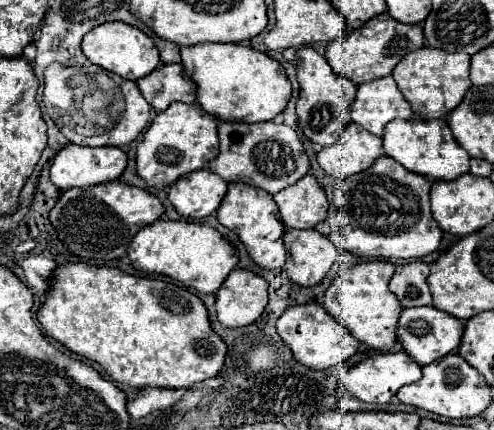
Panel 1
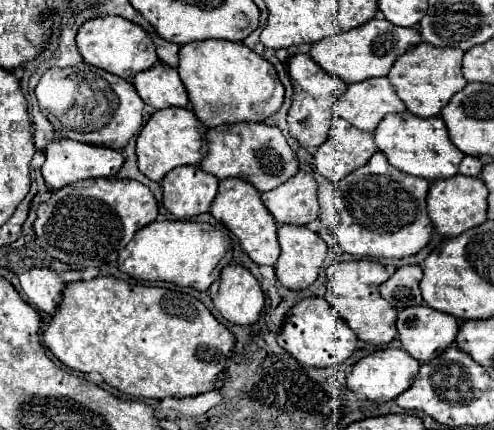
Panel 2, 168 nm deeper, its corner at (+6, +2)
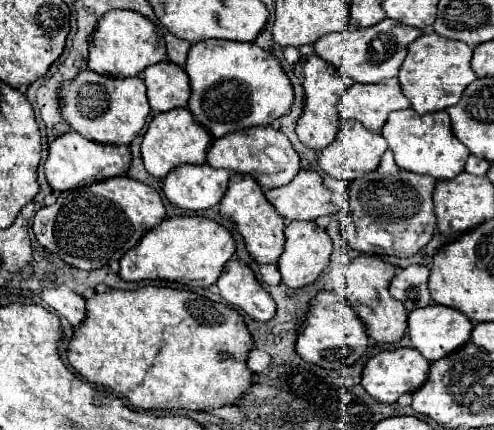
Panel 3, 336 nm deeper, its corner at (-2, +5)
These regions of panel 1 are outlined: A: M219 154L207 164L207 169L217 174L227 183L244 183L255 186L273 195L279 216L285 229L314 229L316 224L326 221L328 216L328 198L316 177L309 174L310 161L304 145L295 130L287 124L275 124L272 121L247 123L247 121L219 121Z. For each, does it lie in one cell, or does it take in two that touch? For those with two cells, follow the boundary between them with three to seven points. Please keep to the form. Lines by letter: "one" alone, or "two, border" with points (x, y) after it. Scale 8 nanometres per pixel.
A: two, border (308, 173), (290, 185), (273, 195)

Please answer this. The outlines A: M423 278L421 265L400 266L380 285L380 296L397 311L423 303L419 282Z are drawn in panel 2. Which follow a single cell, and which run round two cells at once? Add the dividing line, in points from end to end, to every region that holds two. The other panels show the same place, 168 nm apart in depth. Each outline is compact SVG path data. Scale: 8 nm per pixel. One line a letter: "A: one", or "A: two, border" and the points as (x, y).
A: one

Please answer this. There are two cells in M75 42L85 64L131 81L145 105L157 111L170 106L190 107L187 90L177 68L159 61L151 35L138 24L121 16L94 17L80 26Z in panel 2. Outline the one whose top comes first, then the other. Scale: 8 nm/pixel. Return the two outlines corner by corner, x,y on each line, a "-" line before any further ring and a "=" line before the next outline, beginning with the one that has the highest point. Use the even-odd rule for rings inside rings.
98,16
80,26
75,42
85,64
101,68
126,81
133,81
138,72
148,70
159,63
152,37
144,28
121,16
=
162,61
148,70
138,72
131,83
145,105
152,106
157,111
170,106
190,107
187,90
177,68

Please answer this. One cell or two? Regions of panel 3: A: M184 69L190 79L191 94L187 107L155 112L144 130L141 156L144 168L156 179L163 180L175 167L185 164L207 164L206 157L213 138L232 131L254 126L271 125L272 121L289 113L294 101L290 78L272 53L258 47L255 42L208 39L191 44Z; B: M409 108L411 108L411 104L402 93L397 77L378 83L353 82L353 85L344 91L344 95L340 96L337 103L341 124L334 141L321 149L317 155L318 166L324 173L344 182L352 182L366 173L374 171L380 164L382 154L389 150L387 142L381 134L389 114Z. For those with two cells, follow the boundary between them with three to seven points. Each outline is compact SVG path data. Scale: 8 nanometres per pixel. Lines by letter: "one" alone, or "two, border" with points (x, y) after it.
A: two, border (187, 107), (193, 117), (213, 137)
B: two, border (341, 120), (353, 118), (373, 132), (377, 131), (380, 133)

